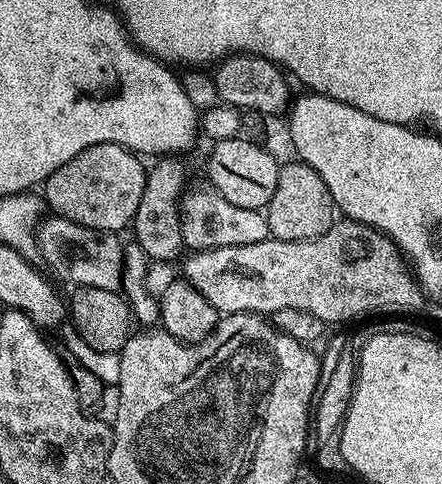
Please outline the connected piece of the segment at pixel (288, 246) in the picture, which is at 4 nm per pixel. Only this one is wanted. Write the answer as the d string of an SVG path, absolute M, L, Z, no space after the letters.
M347 219L337 220L328 228L324 234L314 239L306 239L305 241L278 241L269 239L267 241L259 241L258 243L246 243L245 245L231 245L230 247L214 247L213 249L197 249L189 252L189 257L183 258L184 273L183 280L193 285L200 294L204 296L213 307L216 308L217 314L227 315L230 313L258 313L261 315L271 315L276 311L286 311L293 309L294 311L308 312L312 316L325 323L331 321L352 321L355 317L368 317L371 313L380 313L379 315L412 315L416 308L422 302L422 290L420 284L416 282L416 278L412 276L411 268L403 256L398 252L395 245L388 240L384 234L377 229L371 229L368 225L363 225L357 221L349 221Z

